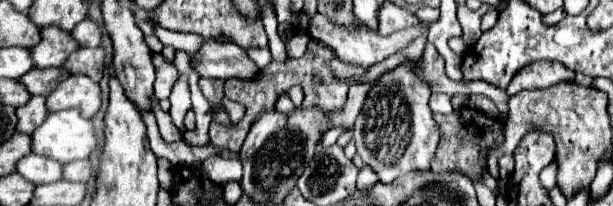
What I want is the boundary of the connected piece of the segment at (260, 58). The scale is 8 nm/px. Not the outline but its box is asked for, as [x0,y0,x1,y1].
[247,49,273,69]

